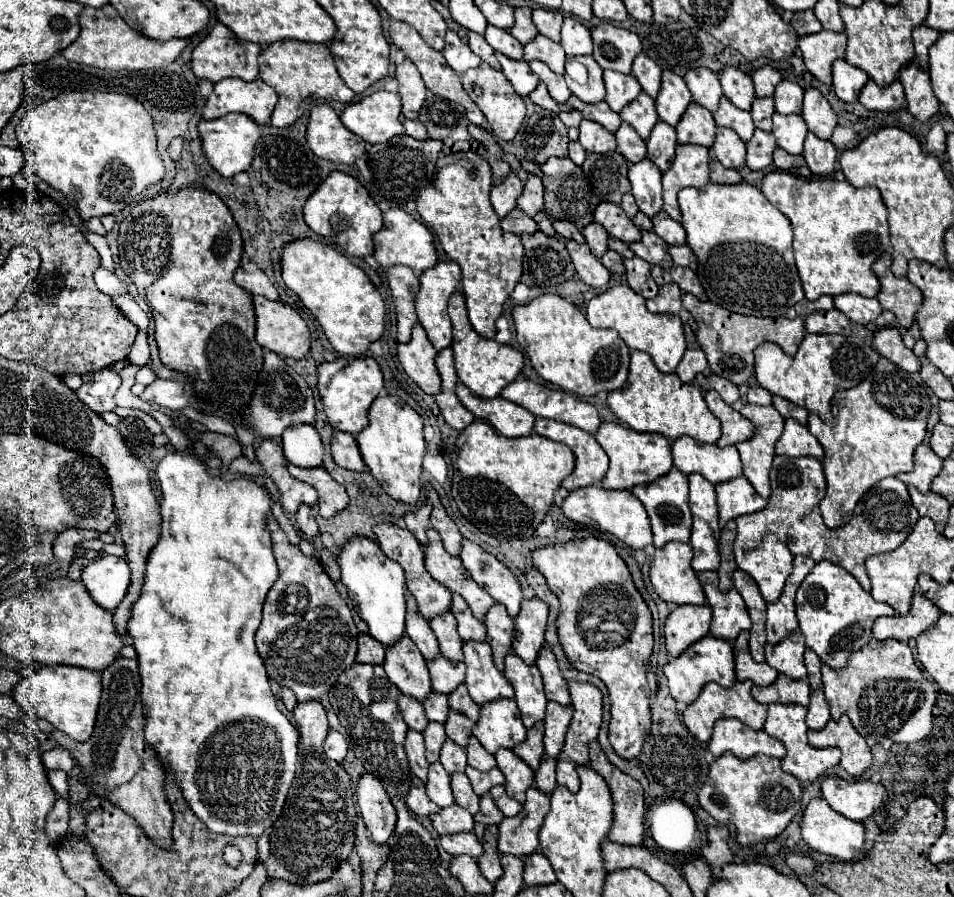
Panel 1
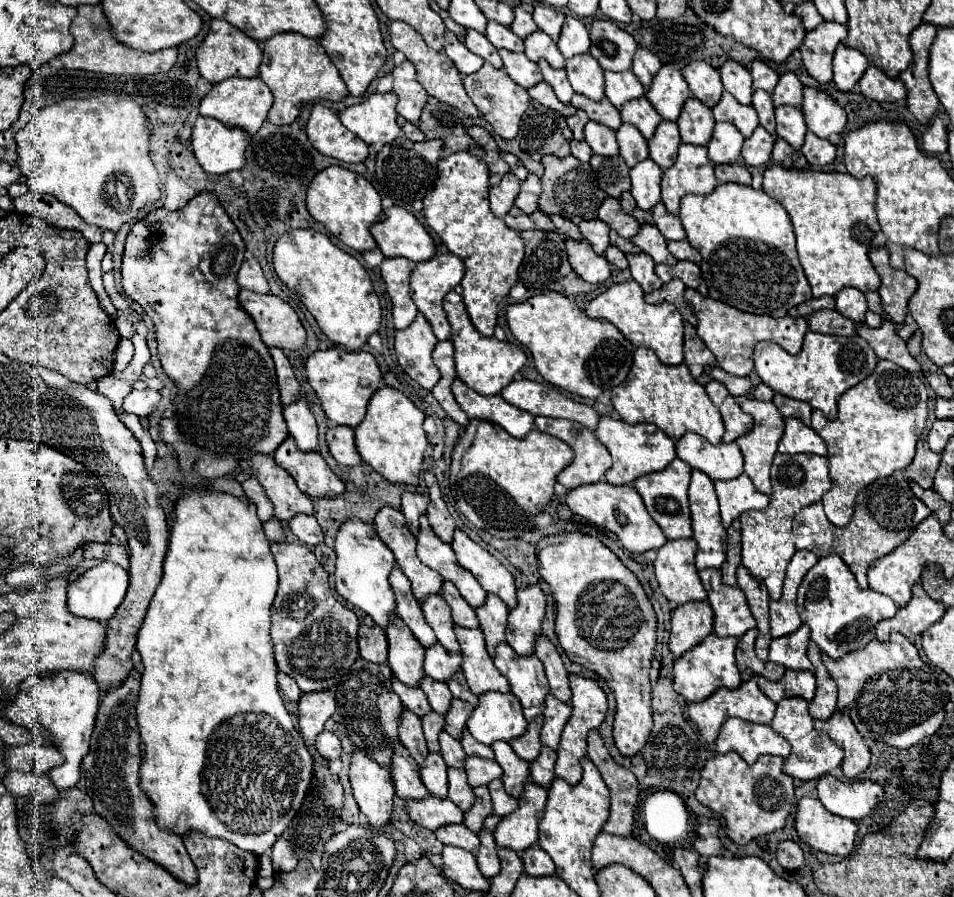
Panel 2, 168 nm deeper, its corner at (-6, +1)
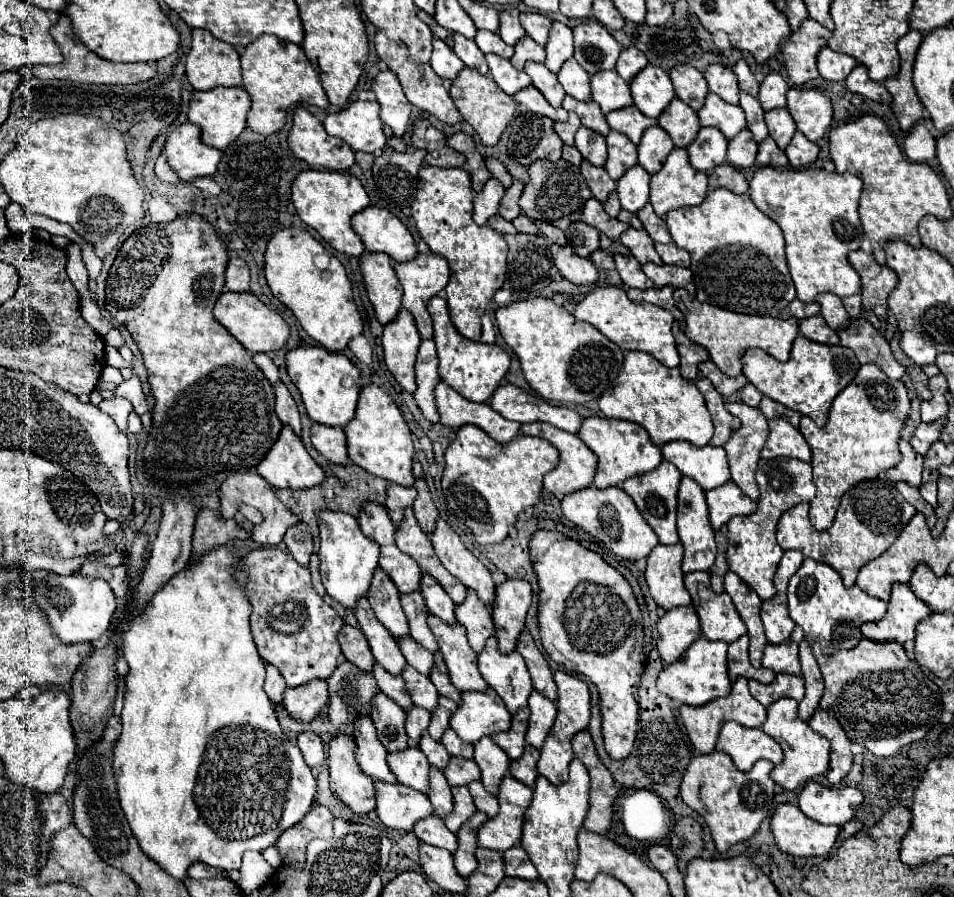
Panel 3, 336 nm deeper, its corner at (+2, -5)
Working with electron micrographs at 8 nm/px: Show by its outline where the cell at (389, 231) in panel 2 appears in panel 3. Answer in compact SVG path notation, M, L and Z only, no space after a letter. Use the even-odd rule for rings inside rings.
M369 205L351 217L351 227L371 253L387 253L393 261L409 261L417 255L411 233L387 209Z

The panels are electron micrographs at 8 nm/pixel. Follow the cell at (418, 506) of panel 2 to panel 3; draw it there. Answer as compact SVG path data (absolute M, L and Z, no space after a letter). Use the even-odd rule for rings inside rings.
M395 483L387 485L385 509L387 509L393 525L399 525L399 519L403 519L403 509L415 501L415 495L417 495L415 487L403 487L403 485L395 485Z

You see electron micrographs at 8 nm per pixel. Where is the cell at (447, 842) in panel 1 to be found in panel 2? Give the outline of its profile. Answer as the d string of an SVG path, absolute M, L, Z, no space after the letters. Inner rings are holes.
M447 825L447 827L441 827L435 835L437 835L437 839L443 845L461 847L461 849L471 851L471 853L477 853L477 849L479 849L479 837L475 833L471 833L465 825Z

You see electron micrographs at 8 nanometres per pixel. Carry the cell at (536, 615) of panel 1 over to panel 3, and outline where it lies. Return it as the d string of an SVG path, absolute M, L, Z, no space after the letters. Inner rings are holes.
M507 579L495 587L495 601L491 605L491 617L499 639L499 649L511 653L517 645L517 637L525 629L525 615L531 603L531 585L523 579Z

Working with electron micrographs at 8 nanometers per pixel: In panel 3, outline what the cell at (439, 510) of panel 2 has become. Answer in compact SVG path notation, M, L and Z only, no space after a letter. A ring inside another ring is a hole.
M413 461L413 475L415 475L415 487L419 491L417 497L415 497L415 503L413 503L413 511L415 511L415 517L417 517L419 527L425 533L431 533L431 529L435 527L435 521L439 517L439 511L433 505L431 493L429 493L427 485L425 485L423 471L421 471L421 463L419 461Z

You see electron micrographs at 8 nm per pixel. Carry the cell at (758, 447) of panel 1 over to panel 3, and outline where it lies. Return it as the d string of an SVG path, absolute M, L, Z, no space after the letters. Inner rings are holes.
M727 401L725 409L731 411L735 417L739 417L741 427L729 437L729 441L723 445L727 459L729 459L729 471L731 471L731 479L739 485L739 489L751 497L753 501L759 499L759 489L755 485L755 469L757 469L757 461L759 461L759 453L763 449L763 445L767 443L767 419L763 417L763 413L759 413L759 409L743 405L739 401Z

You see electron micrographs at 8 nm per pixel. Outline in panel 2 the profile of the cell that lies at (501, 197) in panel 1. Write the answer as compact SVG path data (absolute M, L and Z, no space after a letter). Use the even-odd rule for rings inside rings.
M507 173L497 187L491 187L489 189L491 211L497 217L505 217L509 213L509 209L513 207L515 199L519 195L519 185L521 185L521 181L513 173Z

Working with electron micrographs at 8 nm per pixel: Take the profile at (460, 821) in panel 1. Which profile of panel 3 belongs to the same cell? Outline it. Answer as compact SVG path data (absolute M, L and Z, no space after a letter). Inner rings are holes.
M375 781L375 799L375 813L389 829L411 831L415 821L431 815L427 795L401 783Z

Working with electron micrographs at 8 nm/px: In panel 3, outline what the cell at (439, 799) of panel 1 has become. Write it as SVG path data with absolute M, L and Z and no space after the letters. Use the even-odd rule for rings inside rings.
M407 747L403 751L387 753L387 763L399 783L427 793L429 761L421 749Z

